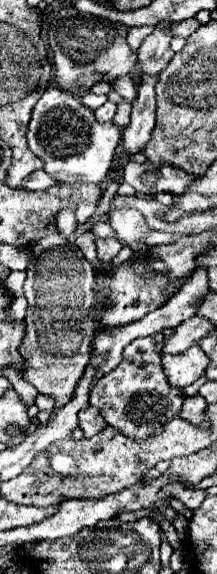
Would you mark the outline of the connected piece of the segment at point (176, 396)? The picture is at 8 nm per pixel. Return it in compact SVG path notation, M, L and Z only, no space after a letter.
M162 333L134 339L128 347L124 347L122 363L104 375L90 391L90 403L98 407L104 421L134 441L144 441L148 437L160 435L164 425L180 415L182 403L186 399L184 389L168 383L168 377L160 365L162 339Z

